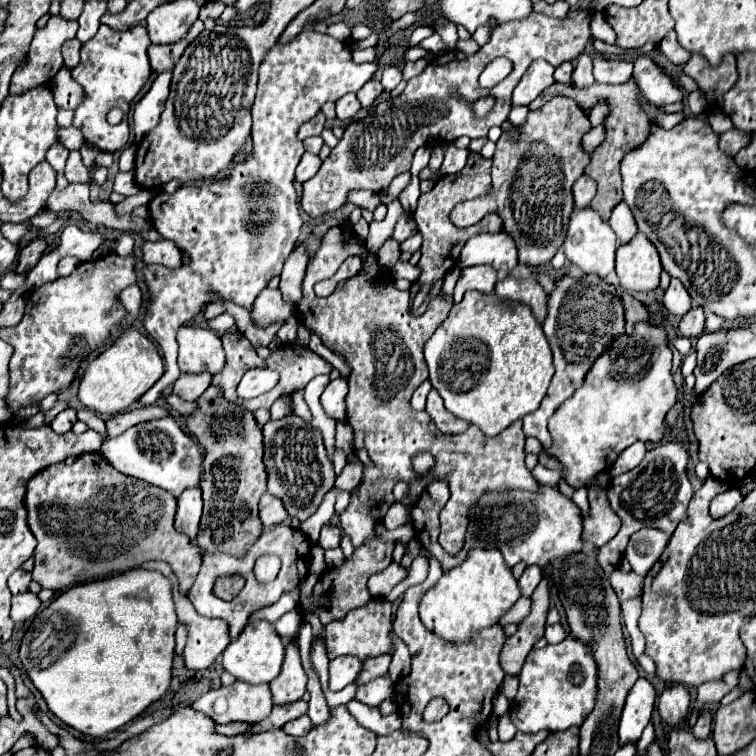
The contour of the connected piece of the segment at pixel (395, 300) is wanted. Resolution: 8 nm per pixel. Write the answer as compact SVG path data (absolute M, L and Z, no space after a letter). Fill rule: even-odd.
M330 228L306 270L302 282L304 298L300 302L300 316L304 316L300 320L312 332L320 334L322 342L350 368L346 422L354 430L354 452L364 464L364 478L358 486L358 494L352 496L348 510L340 516L340 526L344 534L352 538L354 548L358 548L372 536L374 524L384 518L390 504L395 502L392 488L396 482L404 480L426 488L428 480L444 480L450 486L450 498L440 512L440 546L448 554L456 556L464 548L470 510L476 506L480 496L486 492L516 488L526 492L540 490L540 482L524 464L526 436L522 432L522 420L516 420L516 424L510 424L500 432L500 436L492 438L484 436L476 426L470 426L462 434L448 436L436 430L426 412L414 412L410 408L410 396L428 378L424 344L444 322L454 302L452 298L446 302L436 298L428 304L428 310L422 316L414 318L408 312L408 292L396 290L394 284L388 284L386 290L378 290L374 282L366 282L360 274L350 278L342 290L336 290L326 298L316 296L314 284L334 275L341 264L341 255L354 254L366 258L366 246L362 246L362 240L342 228ZM420 452L432 454L436 462L424 476L418 476L412 468L412 458Z

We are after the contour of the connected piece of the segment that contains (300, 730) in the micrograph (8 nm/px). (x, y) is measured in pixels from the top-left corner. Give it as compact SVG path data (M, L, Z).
M300 716L300 718L284 724L284 730L292 736L306 736L310 732L310 728L312 728L312 722L310 722L308 716Z

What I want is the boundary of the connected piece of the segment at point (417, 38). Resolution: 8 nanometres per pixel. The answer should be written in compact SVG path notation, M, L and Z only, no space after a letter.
M416 26L412 30L412 36L410 36L410 46L416 46L418 42L422 42L424 38L428 38L432 34L434 34L434 28L430 28L430 26Z

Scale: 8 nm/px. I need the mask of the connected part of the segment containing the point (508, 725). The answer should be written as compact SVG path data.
M508 714L500 716L498 734L500 734L500 740L502 740L502 742L508 742L508 740L512 740L512 738L514 738L514 734L516 734L516 728L514 728L514 724L510 722L510 716L508 716Z

